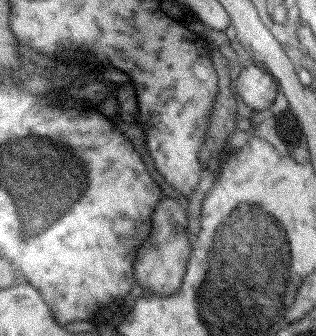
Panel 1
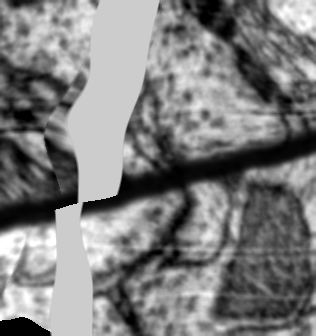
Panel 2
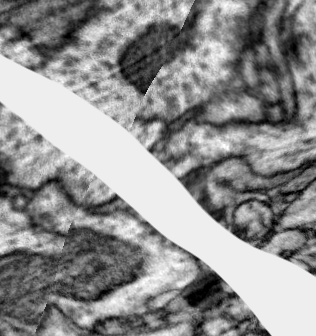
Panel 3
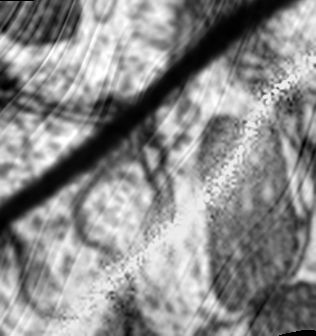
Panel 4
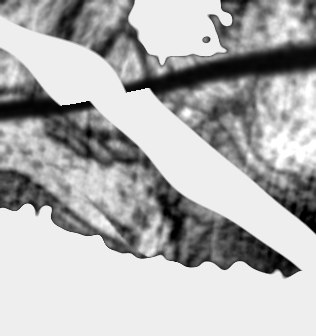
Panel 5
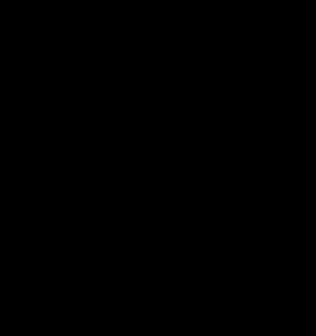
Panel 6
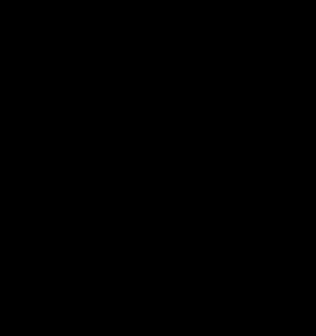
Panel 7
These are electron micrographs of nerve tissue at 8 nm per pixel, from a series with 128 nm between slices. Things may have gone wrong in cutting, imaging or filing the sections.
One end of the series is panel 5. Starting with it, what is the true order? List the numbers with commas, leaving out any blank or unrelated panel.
5, 4, 3, 1, 2

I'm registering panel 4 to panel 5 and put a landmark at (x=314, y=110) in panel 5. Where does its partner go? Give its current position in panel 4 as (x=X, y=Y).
(x=81, y=60)

